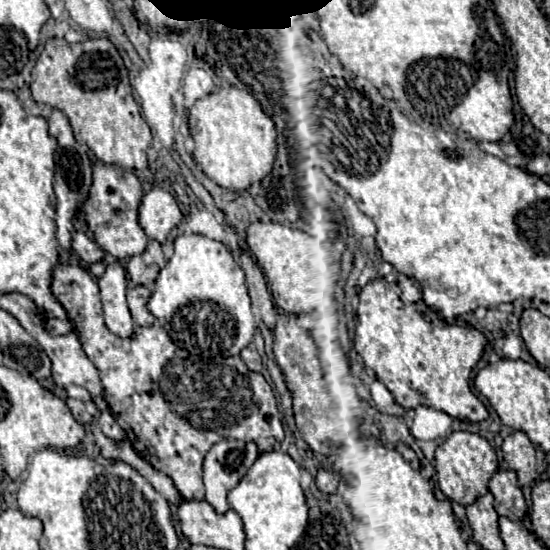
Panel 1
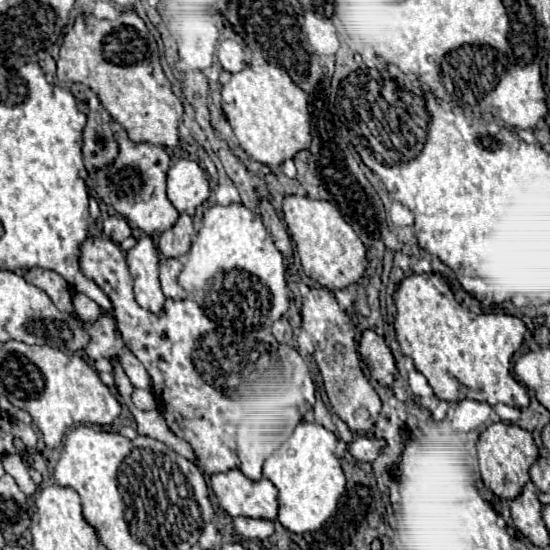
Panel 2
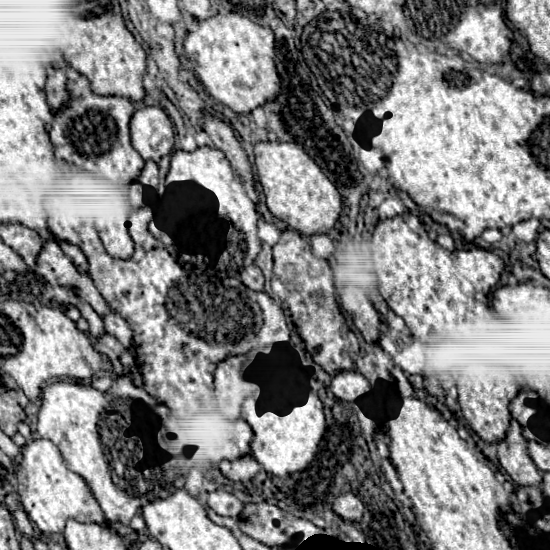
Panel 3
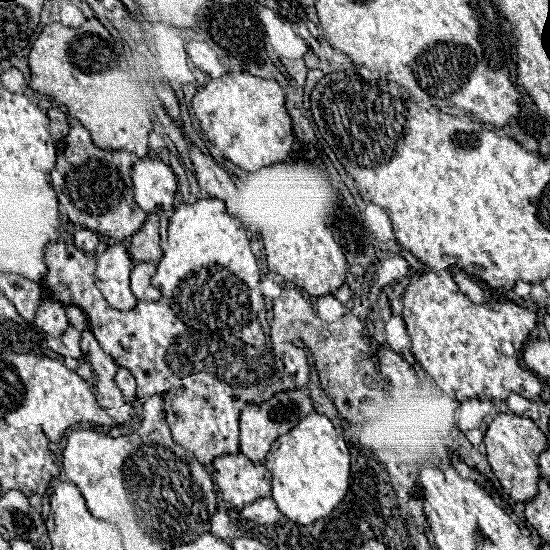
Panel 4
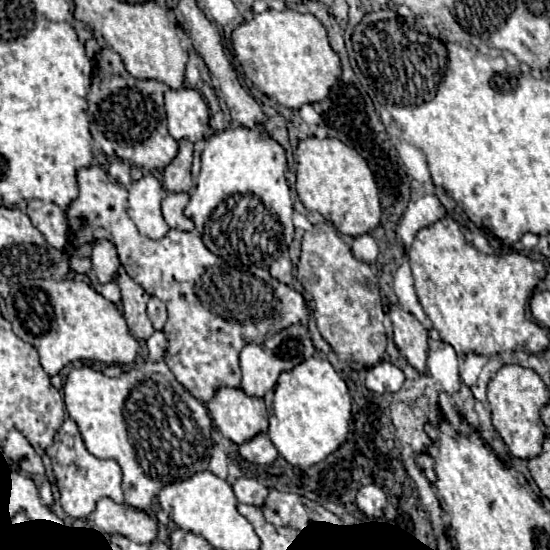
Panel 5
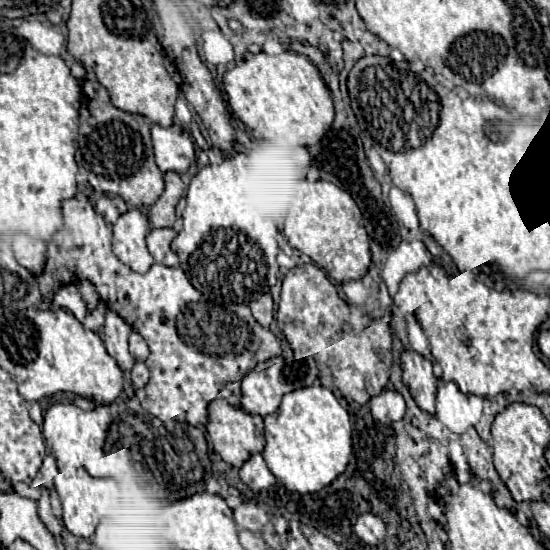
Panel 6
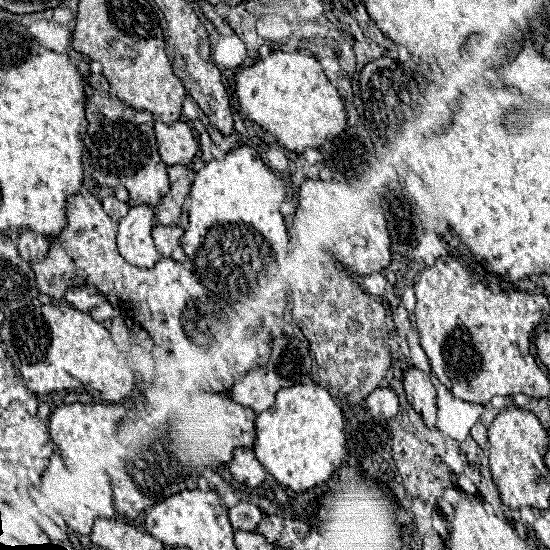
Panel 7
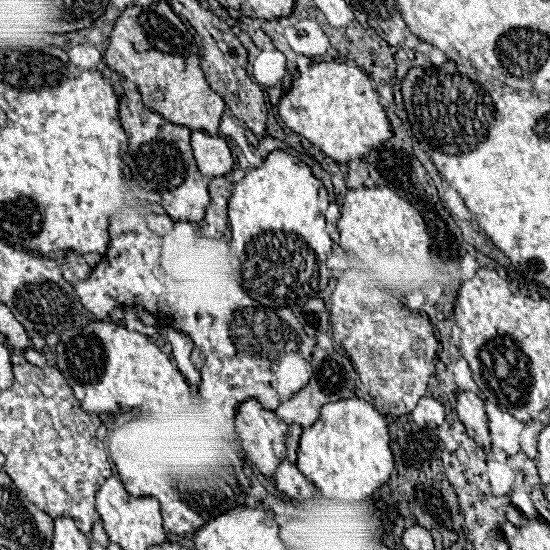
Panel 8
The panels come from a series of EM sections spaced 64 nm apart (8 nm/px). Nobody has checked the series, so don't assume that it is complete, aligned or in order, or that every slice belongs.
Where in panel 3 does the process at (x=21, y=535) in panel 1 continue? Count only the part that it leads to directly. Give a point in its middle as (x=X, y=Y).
(x=52, y=493)

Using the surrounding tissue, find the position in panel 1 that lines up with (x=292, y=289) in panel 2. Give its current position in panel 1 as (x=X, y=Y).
(x=260, y=315)

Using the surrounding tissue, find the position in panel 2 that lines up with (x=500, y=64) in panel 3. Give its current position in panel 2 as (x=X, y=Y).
(x=538, y=130)

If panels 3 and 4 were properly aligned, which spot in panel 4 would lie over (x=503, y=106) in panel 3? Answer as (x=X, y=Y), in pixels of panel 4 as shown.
(x=508, y=167)

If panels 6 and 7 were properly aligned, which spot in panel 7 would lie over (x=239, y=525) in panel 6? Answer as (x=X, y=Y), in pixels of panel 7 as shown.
(x=233, y=526)

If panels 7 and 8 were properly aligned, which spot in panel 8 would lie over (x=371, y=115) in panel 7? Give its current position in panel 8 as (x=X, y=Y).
(x=408, y=120)

